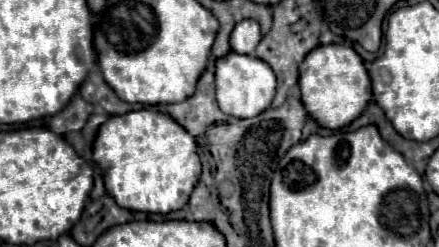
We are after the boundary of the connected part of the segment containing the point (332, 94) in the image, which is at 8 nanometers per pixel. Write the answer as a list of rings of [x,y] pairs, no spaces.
[[[327,44],[313,48],[299,66],[301,100],[309,116],[323,128],[343,128],[351,124],[371,102],[371,80],[361,56],[345,44]]]

